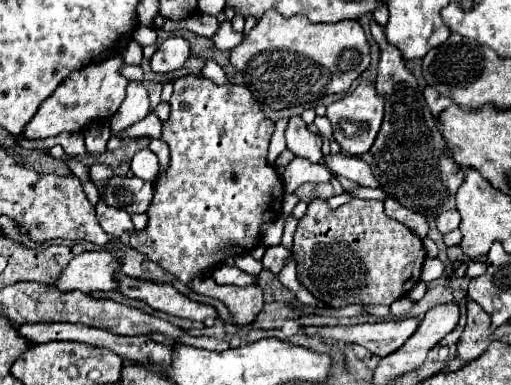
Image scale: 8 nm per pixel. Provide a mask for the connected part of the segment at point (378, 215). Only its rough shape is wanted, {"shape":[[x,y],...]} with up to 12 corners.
{"shape":[[382,201],[308,203],[298,281],[330,307],[390,305],[422,239]]}

